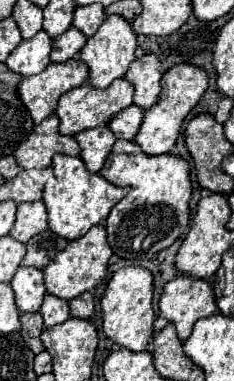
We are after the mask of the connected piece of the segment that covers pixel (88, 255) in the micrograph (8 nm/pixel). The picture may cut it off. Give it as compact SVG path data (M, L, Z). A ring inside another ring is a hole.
M103 226L91 228L85 236L73 240L67 244L65 250L61 250L43 270L45 276L45 288L49 294L71 300L83 292L91 292L107 274L107 262L111 258L111 248L107 246L107 234L103 234Z

